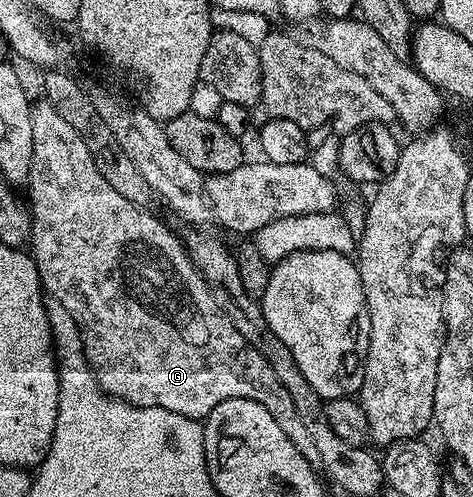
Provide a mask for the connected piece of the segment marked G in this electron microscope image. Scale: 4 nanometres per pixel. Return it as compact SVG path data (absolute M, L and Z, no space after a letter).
M44 100L38 102L39 104L36 103L31 112L31 172L27 183L27 191L29 190L27 205L29 216L33 220L31 257L41 277L44 293L48 297L59 300L59 304L63 304L63 308L67 308L67 312L71 312L71 316L79 328L79 336L83 340L87 364L102 390L109 397L119 398L133 406L167 408L171 412L179 412L183 416L198 420L204 420L211 412L211 408L215 408L215 404L223 404L223 400L250 398L263 404L263 408L267 408L267 412L271 412L271 416L275 416L275 424L279 424L279 428L283 428L287 440L291 440L291 444L295 444L295 448L299 448L299 452L303 452L303 456L308 462L319 463L319 451L315 449L315 444L312 442L307 428L303 428L303 424L299 421L299 415L295 412L295 404L291 400L291 395L287 393L287 388L283 388L283 384L279 384L279 376L275 376L275 372L271 372L271 364L267 364L267 360L263 360L263 356L259 356L259 352L255 352L255 348L246 344L243 336L239 336L235 324L231 324L231 320L227 320L227 316L219 308L219 304L215 304L205 279L193 266L182 239L178 235L176 238L155 215L148 214L150 212L148 209L131 204L131 200L119 196L119 192L115 192L115 188L111 188L111 184L107 184L107 180L103 180L92 152L79 136L79 132L75 132L75 128L71 128L71 124L67 124L67 120L63 120L63 116L59 116L59 112L55 112L55 108L49 102Z

